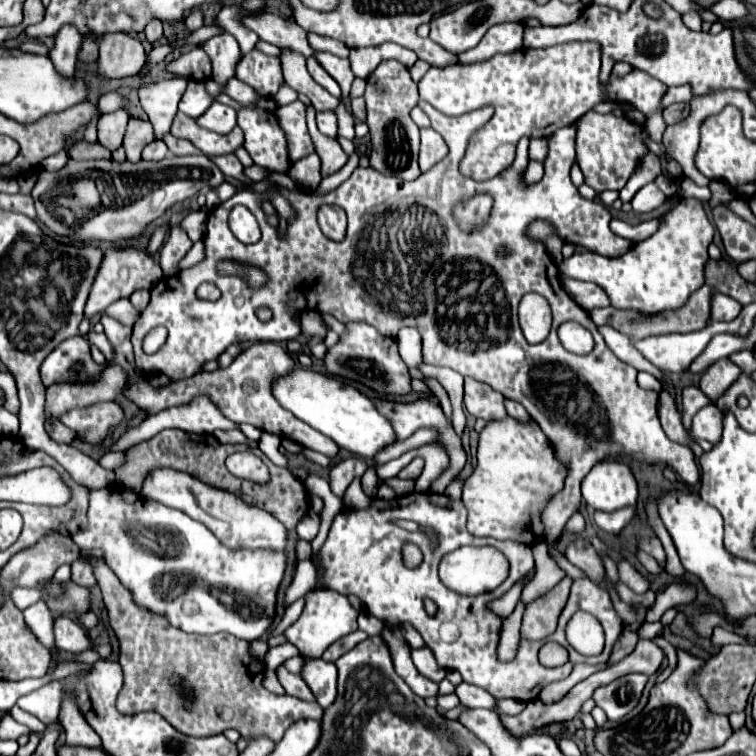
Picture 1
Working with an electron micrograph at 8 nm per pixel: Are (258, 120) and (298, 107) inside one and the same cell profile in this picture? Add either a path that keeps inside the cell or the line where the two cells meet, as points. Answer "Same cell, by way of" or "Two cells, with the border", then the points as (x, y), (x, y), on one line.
Two cells, with the border (274, 113), (274, 115), (276, 115), (277, 117), (281, 130), (284, 130), (286, 139), (288, 140), (288, 157), (290, 163)

